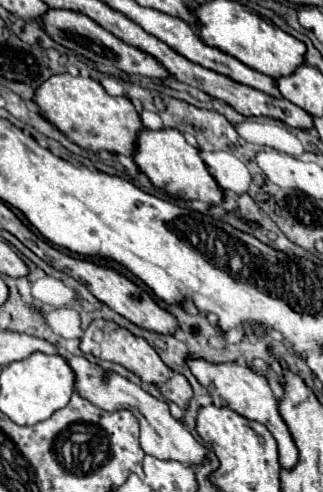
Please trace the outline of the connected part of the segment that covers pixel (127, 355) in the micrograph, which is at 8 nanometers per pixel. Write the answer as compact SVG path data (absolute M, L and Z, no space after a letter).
M94 320L82 334L80 338L80 350L86 354L92 354L96 358L102 360L110 360L116 362L120 366L124 366L126 370L130 370L132 374L136 374L142 382L150 382L150 384L164 384L164 380L168 380L172 376L172 370L160 360L160 356L154 352L154 348L144 340L138 338L134 334L130 334L128 330L120 328L116 322L108 322L108 320Z

